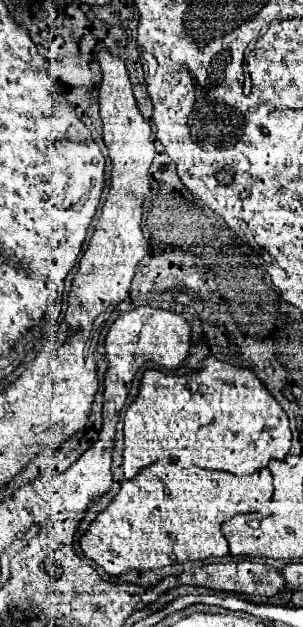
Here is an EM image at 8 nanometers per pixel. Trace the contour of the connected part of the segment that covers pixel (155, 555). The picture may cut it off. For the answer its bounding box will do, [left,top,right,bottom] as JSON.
[80,460,272,576]

